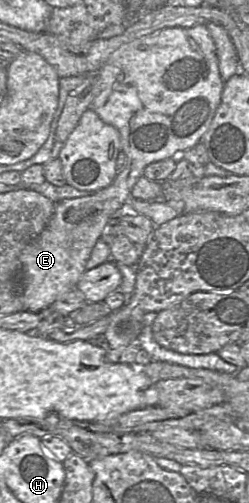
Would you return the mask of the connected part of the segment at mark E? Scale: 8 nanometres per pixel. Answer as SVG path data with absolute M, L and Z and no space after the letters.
M204 24L190 28L164 28L126 43L112 53L95 73L95 95L90 108L104 123L118 130L126 164L108 187L87 196L63 199L55 203L54 213L46 228L22 251L18 286L26 311L38 313L48 308L58 297L76 288L109 218L123 207L145 167L150 163L172 158L175 152L186 151L201 142L220 104L224 84L215 43Z

